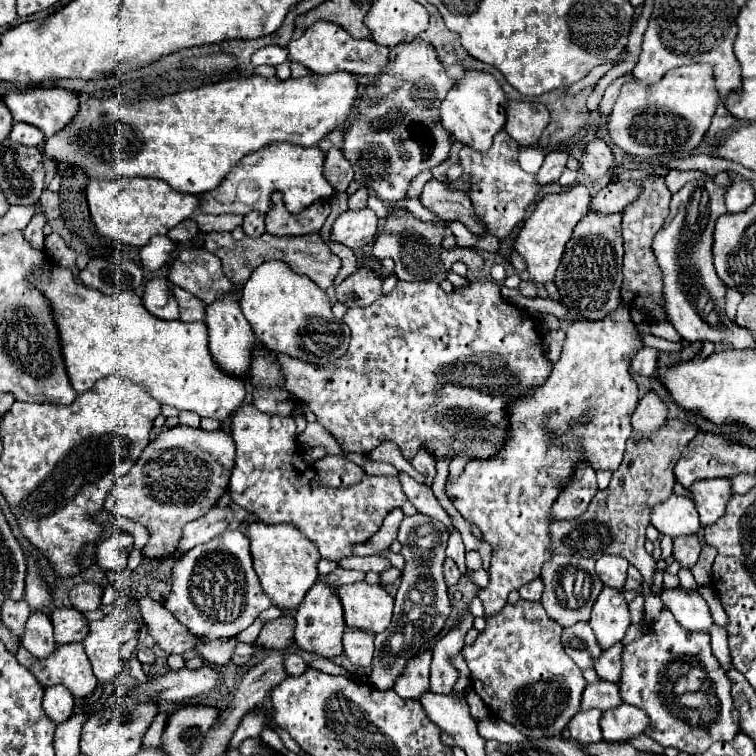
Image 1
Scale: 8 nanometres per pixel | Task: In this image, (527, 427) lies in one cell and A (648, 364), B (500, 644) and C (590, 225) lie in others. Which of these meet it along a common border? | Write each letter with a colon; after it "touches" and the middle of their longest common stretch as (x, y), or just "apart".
A: touches (634, 354)
B: touches (498, 613)
C: touches (597, 320)

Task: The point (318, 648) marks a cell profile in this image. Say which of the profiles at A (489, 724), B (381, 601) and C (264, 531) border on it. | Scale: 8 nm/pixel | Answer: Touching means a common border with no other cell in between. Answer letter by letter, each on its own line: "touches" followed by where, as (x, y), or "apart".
A: apart
B: touches (341, 606)
C: touches (303, 596)

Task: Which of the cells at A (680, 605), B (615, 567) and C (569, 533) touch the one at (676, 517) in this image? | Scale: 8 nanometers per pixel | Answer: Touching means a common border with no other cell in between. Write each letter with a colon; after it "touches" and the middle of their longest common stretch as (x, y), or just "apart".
A: apart
B: apart
C: touches (656, 503)

